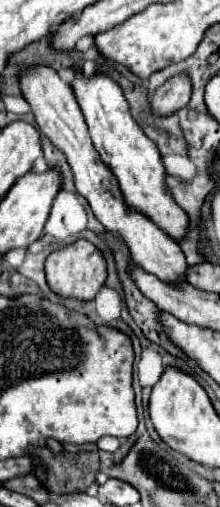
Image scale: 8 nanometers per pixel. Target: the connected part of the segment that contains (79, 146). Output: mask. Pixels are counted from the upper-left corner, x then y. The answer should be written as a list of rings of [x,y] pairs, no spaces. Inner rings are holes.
[[[44,65],[26,71],[20,77],[20,85],[22,85],[24,99],[32,107],[32,113],[36,117],[36,123],[38,123],[40,131],[52,141],[54,147],[58,147],[66,155],[68,165],[74,173],[76,191],[92,205],[94,217],[108,231],[120,233],[122,241],[128,245],[128,249],[132,253],[134,263],[140,265],[146,273],[156,275],[164,283],[182,283],[182,281],[186,281],[188,263],[186,263],[186,257],[184,257],[180,245],[176,241],[172,241],[162,229],[158,229],[148,217],[144,217],[140,213],[126,211],[116,177],[102,163],[98,151],[94,149],[94,145],[90,141],[88,125],[84,121],[84,115],[80,111],[80,105],[74,97],[72,87],[66,85],[54,69],[44,67]]]

